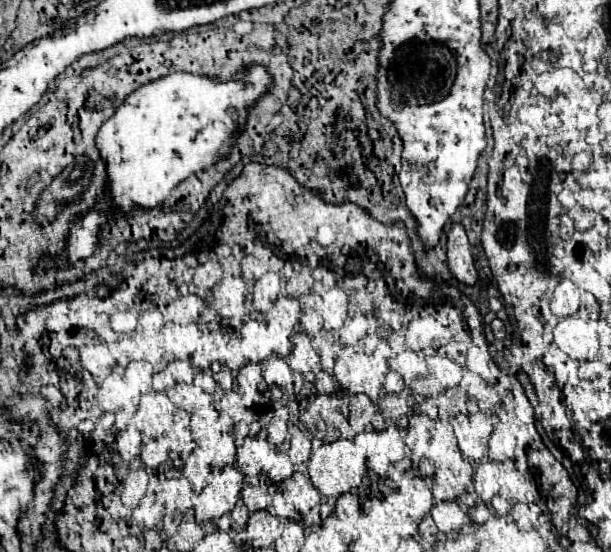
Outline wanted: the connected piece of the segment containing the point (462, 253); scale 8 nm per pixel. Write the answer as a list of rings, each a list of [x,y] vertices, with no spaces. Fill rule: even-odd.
[[[454,223],[448,233],[448,269],[452,277],[456,277],[464,285],[474,285],[478,281],[466,231],[458,223]]]

